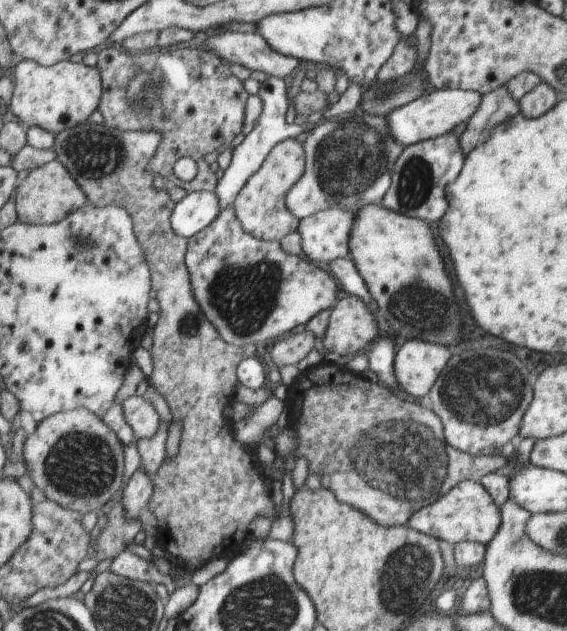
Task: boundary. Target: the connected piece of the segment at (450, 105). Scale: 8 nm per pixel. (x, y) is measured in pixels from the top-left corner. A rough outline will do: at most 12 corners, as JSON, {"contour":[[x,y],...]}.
{"contour":[[429,89],[386,126],[409,147],[451,133],[481,106],[477,91]]}

